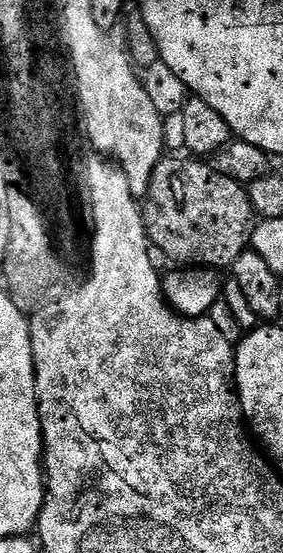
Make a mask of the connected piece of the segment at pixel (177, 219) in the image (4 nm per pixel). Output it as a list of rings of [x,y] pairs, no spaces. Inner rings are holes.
[[[168,155],[165,156],[156,165],[156,170],[152,173],[150,179],[150,187],[146,194],[146,202],[148,201],[148,209],[146,205],[146,228],[148,231],[149,242],[153,246],[156,245],[168,257],[173,257],[176,263],[183,263],[188,267],[211,267],[217,271],[227,270],[234,263],[234,259],[238,259],[238,255],[242,255],[249,248],[252,230],[254,228],[254,214],[252,211],[252,204],[248,198],[248,190],[241,185],[239,181],[230,179],[226,175],[218,175],[218,171],[214,171],[211,164],[205,163],[200,159],[187,159],[183,161],[183,156]]]

